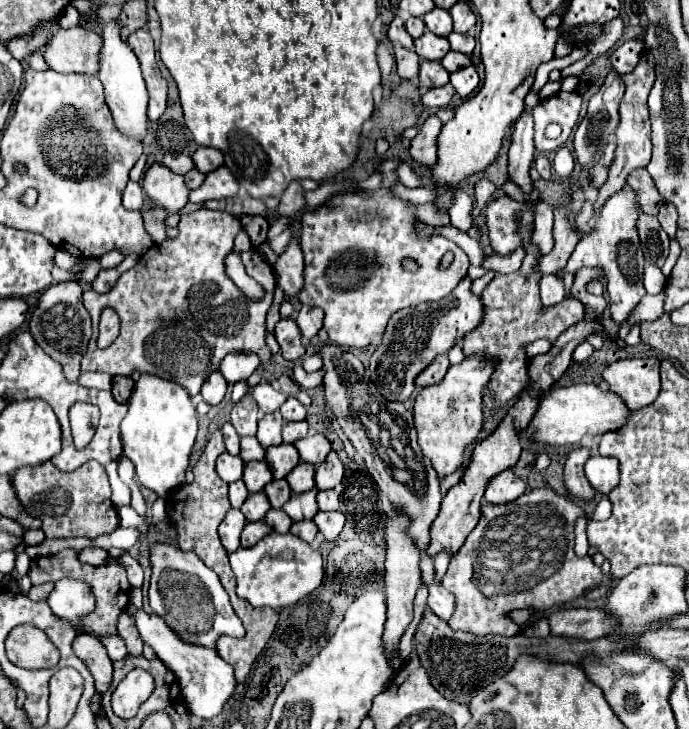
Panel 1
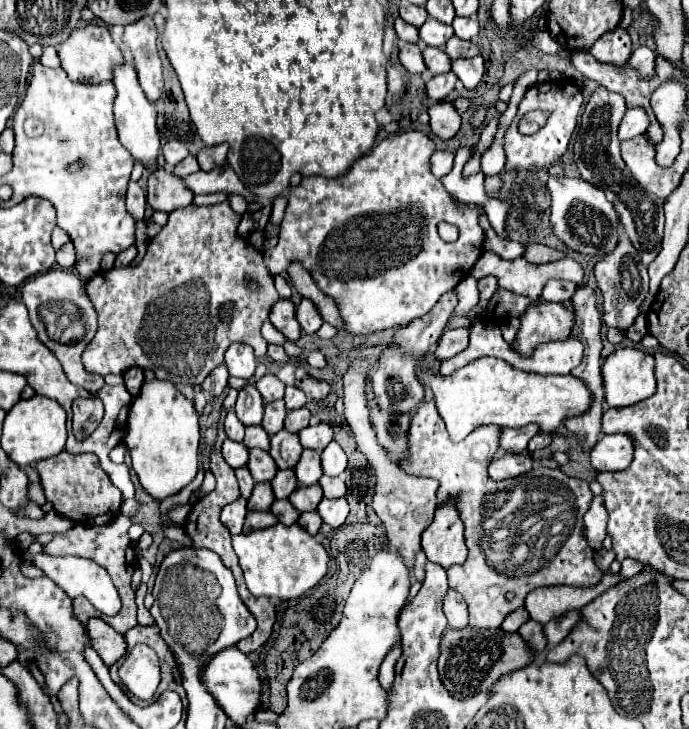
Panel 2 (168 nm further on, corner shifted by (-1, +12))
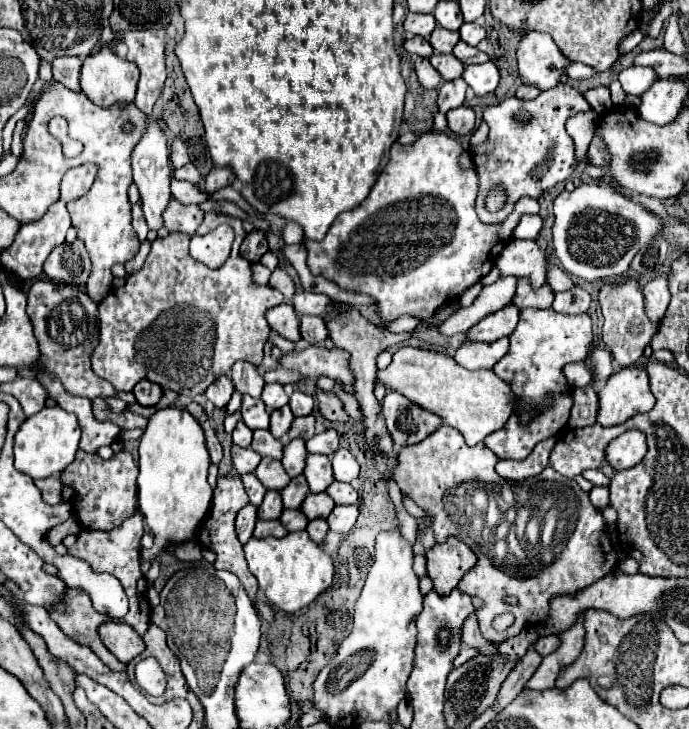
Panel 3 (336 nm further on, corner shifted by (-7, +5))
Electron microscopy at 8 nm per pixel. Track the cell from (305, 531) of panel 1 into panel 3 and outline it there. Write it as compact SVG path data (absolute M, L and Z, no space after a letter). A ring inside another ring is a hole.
M314 519L314 521L310 521L310 523L308 523L306 531L308 531L310 539L312 539L312 541L316 541L316 543L320 545L320 543L324 541L326 533L328 533L328 523L326 523L324 519Z

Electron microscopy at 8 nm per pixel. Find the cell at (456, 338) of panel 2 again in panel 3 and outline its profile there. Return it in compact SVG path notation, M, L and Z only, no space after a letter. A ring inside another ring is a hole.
M510 303L508 307L488 315L480 323L476 323L468 331L468 339L470 341L488 341L490 343L490 341L508 337L516 329L516 325L518 325L518 313L520 313L520 309Z

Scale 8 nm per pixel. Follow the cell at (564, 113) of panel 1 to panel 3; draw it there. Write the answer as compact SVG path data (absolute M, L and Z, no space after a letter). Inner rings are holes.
M562 83L550 91L544 91L532 101L520 101L512 97L484 109L484 121L490 127L488 139L480 145L470 145L472 163L478 175L476 213L482 223L502 223L510 215L510 211L514 209L514 203L520 197L540 199L556 183L564 183L570 179L574 171L574 141L566 133L564 125L570 115L588 111L588 109L590 105L584 99L584 95L578 89L574 89L570 83ZM520 109L532 115L532 121L528 125L518 125L514 121L514 113L518 113ZM496 183L506 187L508 201L502 211L490 213L484 207L484 199L490 187Z

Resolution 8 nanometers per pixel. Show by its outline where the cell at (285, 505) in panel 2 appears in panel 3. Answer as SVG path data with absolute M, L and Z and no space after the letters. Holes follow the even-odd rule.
M284 509L280 521L288 531L302 531L308 525L308 519L306 515L302 515L300 509Z

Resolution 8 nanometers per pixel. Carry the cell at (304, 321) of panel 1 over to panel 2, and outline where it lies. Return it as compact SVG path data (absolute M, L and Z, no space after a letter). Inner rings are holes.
M302 298L302 302L298 304L296 318L298 318L300 326L302 326L302 332L306 332L306 334L314 334L322 326L320 310L308 298Z

